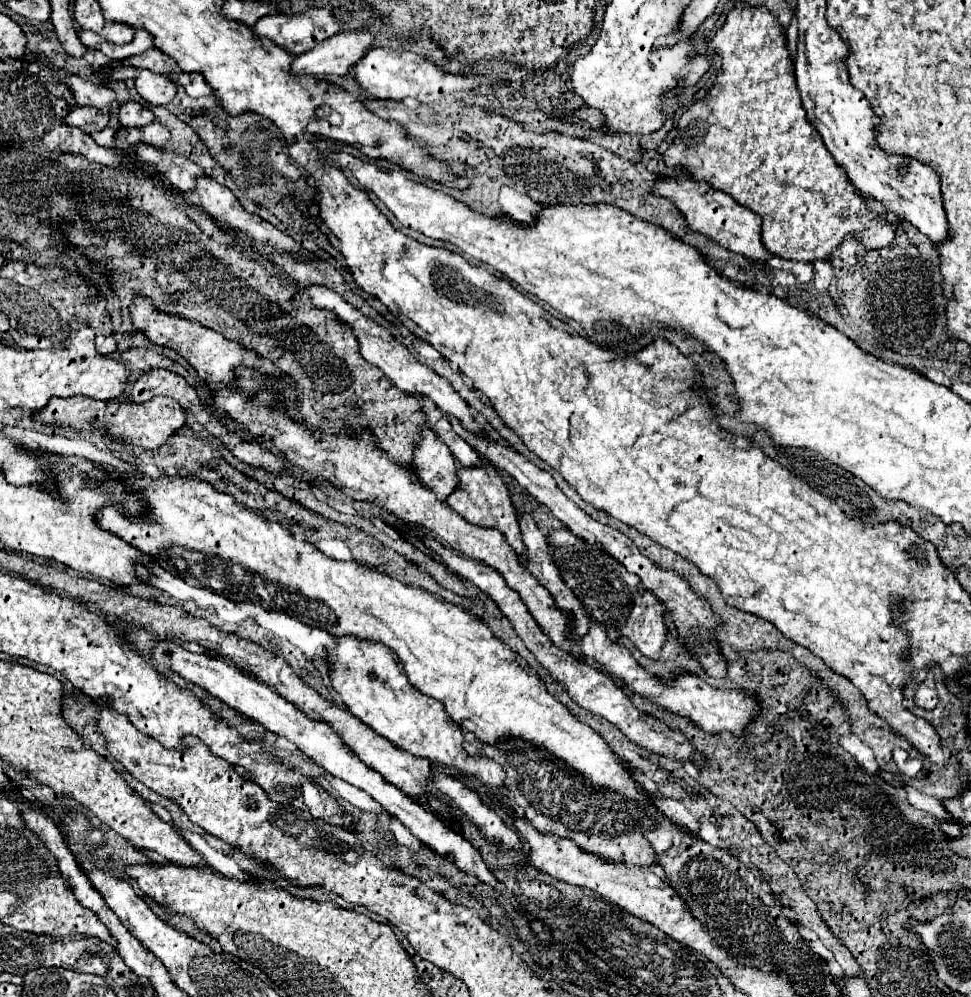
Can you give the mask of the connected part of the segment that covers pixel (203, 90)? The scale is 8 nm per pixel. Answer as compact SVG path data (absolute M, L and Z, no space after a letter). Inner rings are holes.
M177 74L177 80L175 82L179 86L183 86L183 90L189 96L193 96L193 98L213 94L213 90L207 86L207 82L205 82L205 78L201 74Z

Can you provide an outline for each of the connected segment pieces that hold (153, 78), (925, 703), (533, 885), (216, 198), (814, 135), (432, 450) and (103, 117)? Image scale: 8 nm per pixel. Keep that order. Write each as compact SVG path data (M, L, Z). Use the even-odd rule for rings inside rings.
M149 70L139 72L139 76L135 78L135 88L139 96L153 106L167 106L177 94L177 86L167 76L153 74Z
M929 670L927 678L921 682L919 690L915 692L915 706L925 708L925 710L933 710L937 704L937 690L935 690L935 674Z
M533 880L533 882L519 882L519 884L521 884L521 890L523 890L523 896L533 898L533 900L541 902L543 906L549 906L549 902L551 902L553 898L555 898L555 900L561 898L561 894L559 894L555 888L543 884L543 882L539 882L539 880Z
M205 174L197 176L195 192L201 196L201 206L203 206L203 210L205 210L205 212L209 212L213 218L217 218L217 220L225 220L225 222L227 222L227 224L231 224L233 228L239 228L241 232L245 232L245 234L253 236L257 242L267 242L269 246L281 248L281 250L285 250L285 252L291 252L291 256L301 256L301 246L299 246L291 236L287 236L285 232L277 230L273 224L265 222L265 220L263 220L263 218L259 218L257 214L247 212L247 210L241 206L241 202L235 198L235 194L233 194L229 188L225 188L225 186L217 184L211 176L205 176Z
M737 2L727 14L725 26L709 40L709 46L721 54L723 72L719 72L709 94L679 118L679 134L665 152L667 166L685 168L695 180L709 182L715 190L729 194L737 204L759 214L763 220L763 244L775 256L801 262L827 258L847 234L855 234L869 250L891 244L895 224L885 222L867 208L865 198L859 196L849 176L827 152L821 134L807 120L795 84L787 36L777 18L765 6Z
M433 430L421 434L421 444L415 454L417 478L437 494L451 494L457 488L459 464Z
M79 106L79 108L71 110L65 120L69 120L69 124L73 124L89 134L95 130L103 130L109 122L109 114L105 110L99 110L93 106Z

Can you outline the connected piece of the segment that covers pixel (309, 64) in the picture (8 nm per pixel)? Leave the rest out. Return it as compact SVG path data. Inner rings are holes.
M347 30L323 40L313 50L295 56L291 70L297 76L347 76L349 70L373 48L375 36L369 30Z

